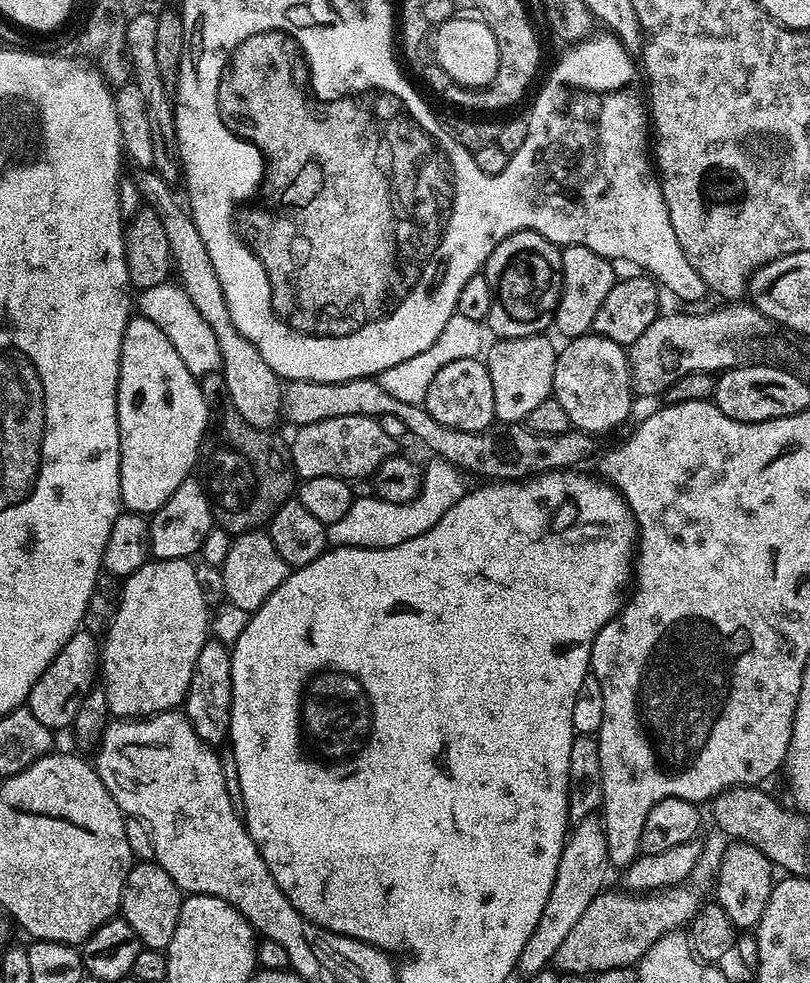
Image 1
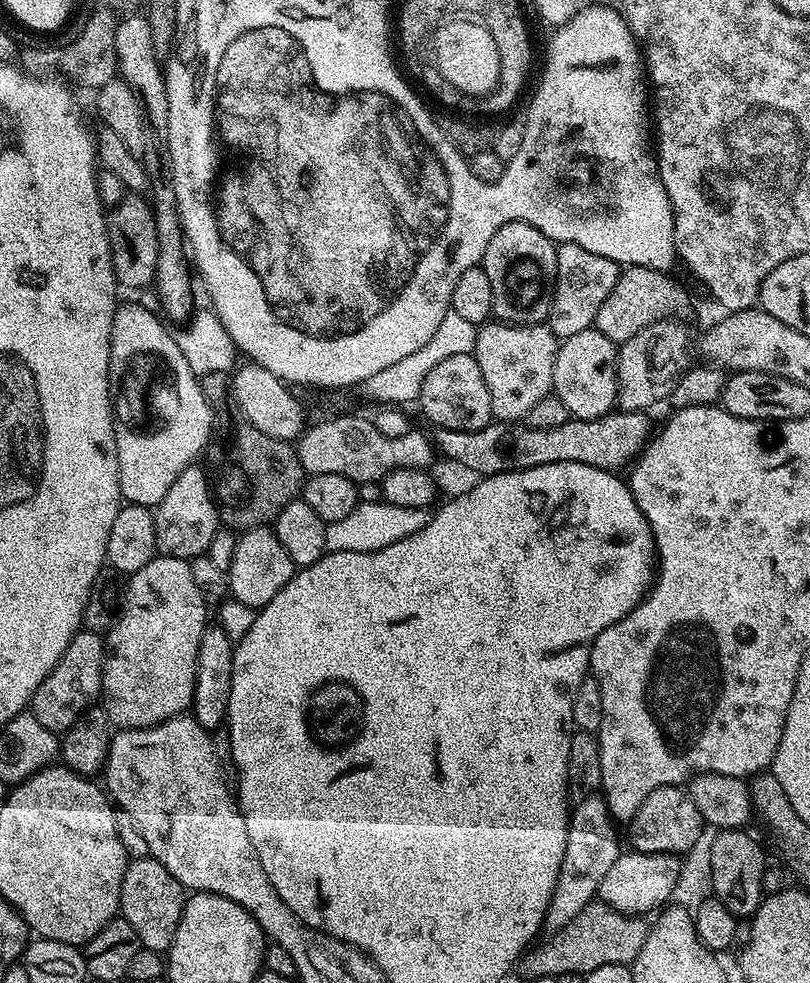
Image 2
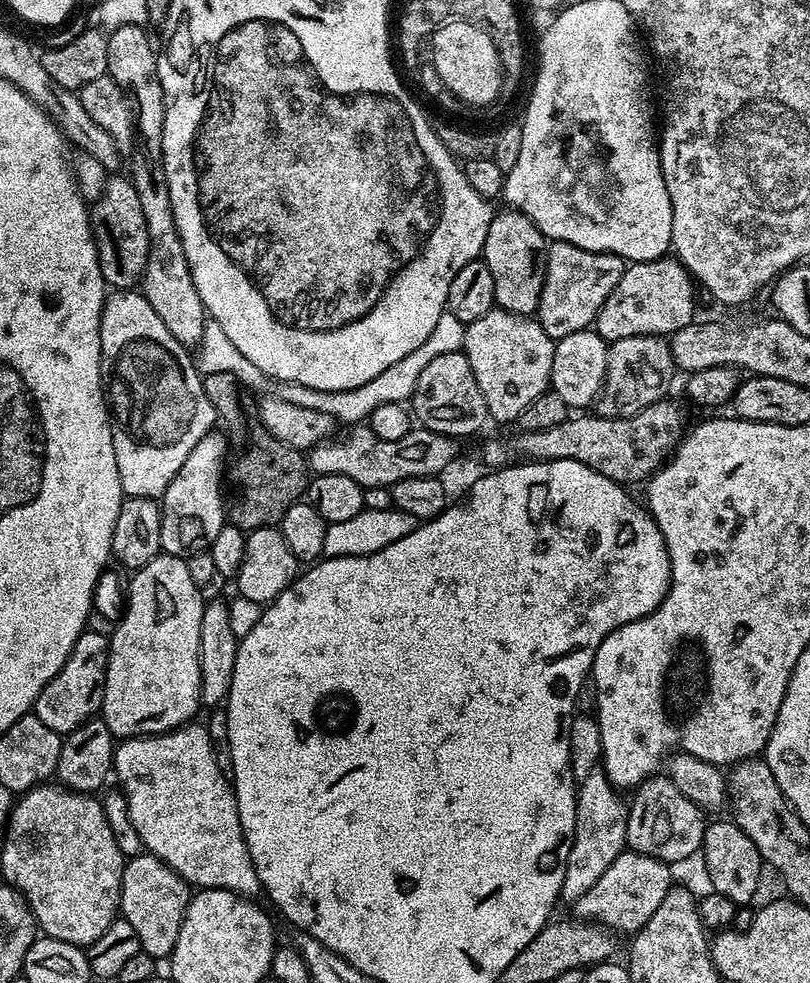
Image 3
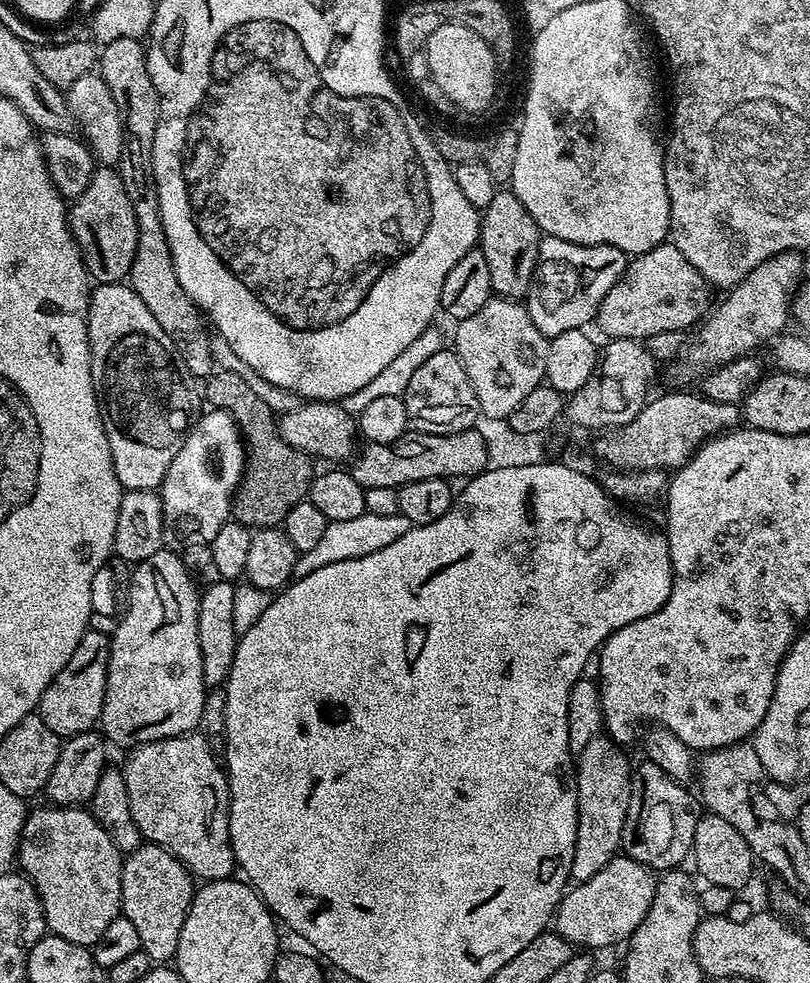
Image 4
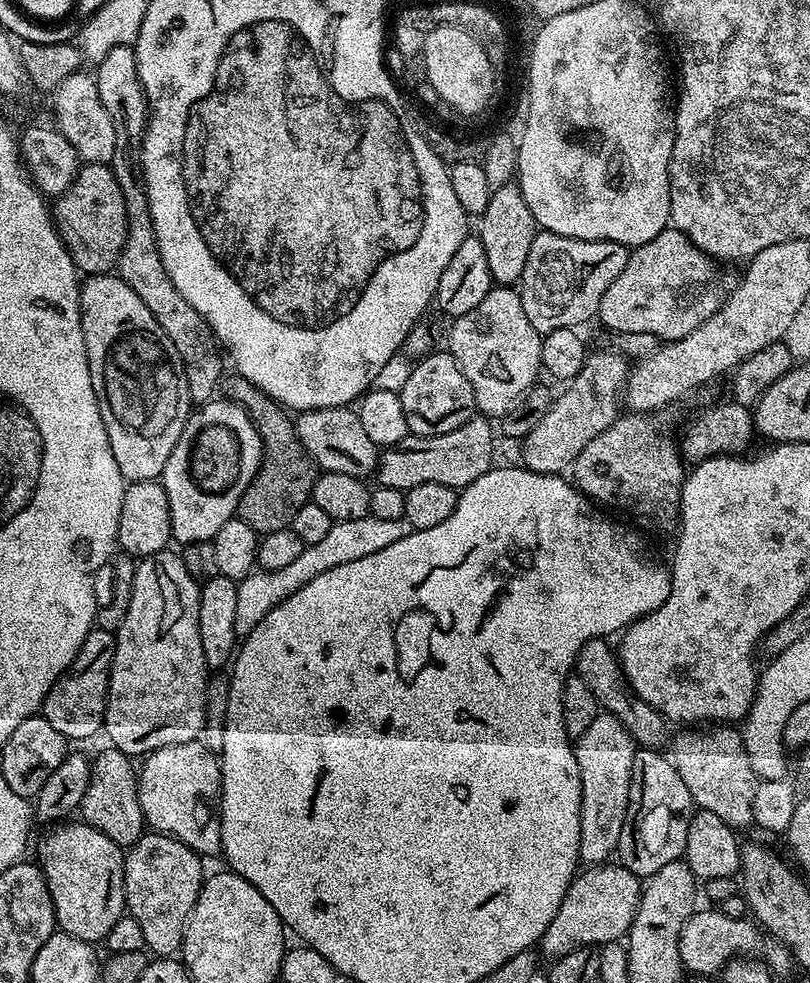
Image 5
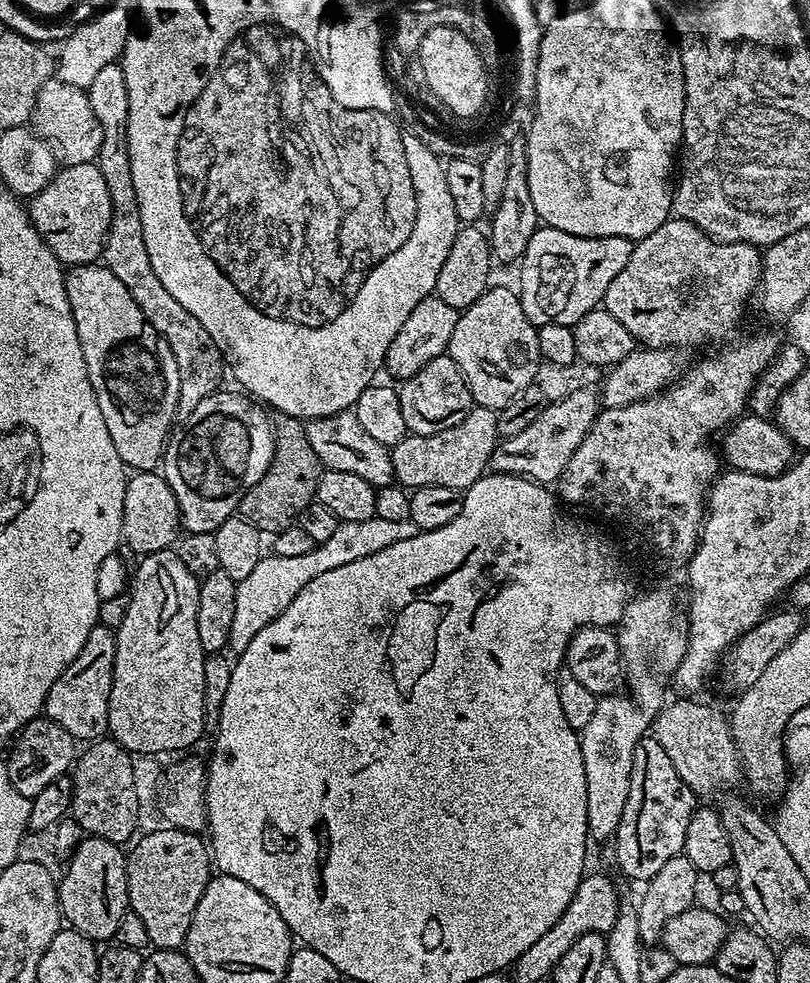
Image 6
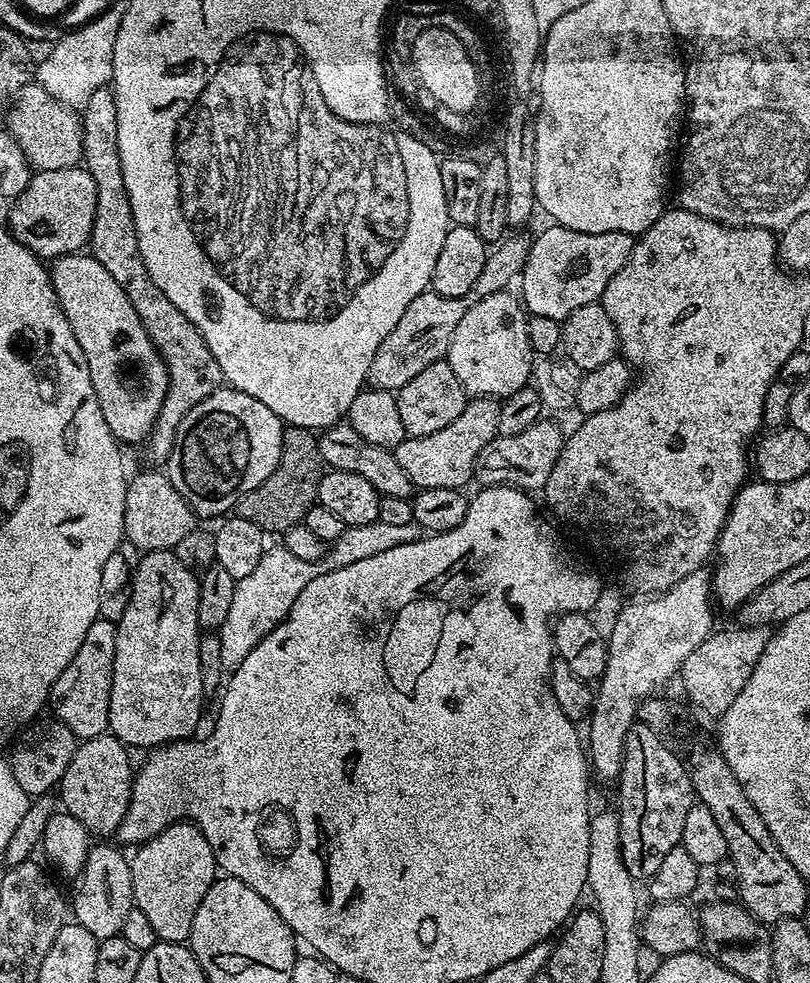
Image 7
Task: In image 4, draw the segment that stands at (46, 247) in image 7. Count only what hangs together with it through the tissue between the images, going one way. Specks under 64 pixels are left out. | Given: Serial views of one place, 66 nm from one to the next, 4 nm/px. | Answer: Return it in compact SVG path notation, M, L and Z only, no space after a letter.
M100 166L95 169L86 186L85 192L71 201L68 209L68 224L72 227L72 237L80 248L80 256L88 267L89 277L96 284L119 284L129 279L134 250L138 250L138 218L134 218L134 206L119 171L112 166Z

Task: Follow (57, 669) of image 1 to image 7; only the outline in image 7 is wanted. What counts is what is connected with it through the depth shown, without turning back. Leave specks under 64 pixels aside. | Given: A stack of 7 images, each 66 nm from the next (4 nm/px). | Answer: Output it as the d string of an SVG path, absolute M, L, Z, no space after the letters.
M99 618L86 630L86 638L78 646L78 654L58 674L58 678L48 691L47 707L52 708L51 715L60 720L76 735L77 741L83 742L103 736L109 731L110 690L112 689L112 671L116 653L116 624Z

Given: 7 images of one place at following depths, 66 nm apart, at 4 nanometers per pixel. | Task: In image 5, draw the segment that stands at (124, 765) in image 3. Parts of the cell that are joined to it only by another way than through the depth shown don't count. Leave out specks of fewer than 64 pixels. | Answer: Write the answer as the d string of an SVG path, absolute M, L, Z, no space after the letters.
M200 739L148 753L139 765L136 785L144 822L151 831L180 840L204 858L220 852L220 761L216 754L206 750Z

